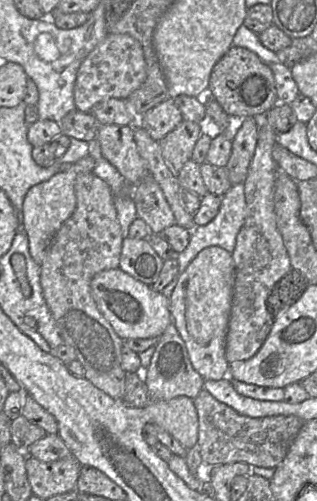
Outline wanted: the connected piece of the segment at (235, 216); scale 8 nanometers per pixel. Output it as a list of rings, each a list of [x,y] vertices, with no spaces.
[[[244,183],[233,185],[221,199],[219,212],[211,222],[187,229],[190,232],[189,244],[176,258],[180,273],[207,247],[219,246],[233,253],[237,235],[247,217]]]

